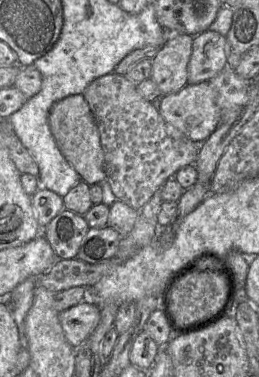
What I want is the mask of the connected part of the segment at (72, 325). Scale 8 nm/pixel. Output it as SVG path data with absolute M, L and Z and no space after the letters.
M86 299L60 312L59 321L66 340L74 349L77 349L99 324L100 308L92 300Z

